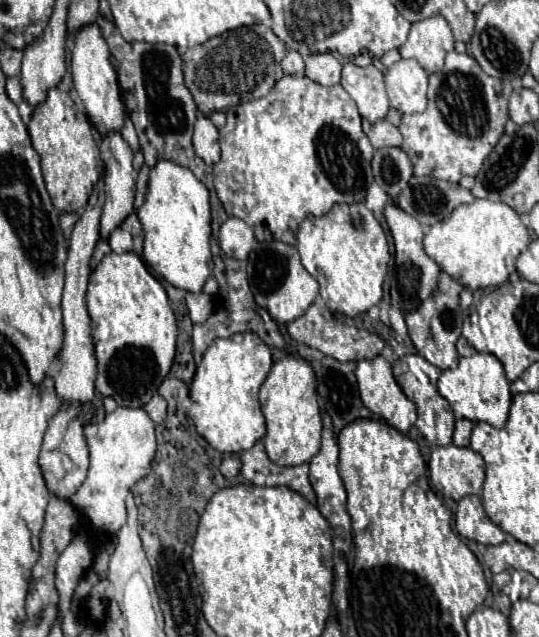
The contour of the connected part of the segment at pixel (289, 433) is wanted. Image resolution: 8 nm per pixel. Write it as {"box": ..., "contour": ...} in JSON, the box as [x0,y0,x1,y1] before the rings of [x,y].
{"box":[259,354,321,466],"contour":[[[287,354],[277,360],[261,386],[259,402],[267,420],[267,434],[263,438],[269,458],[279,466],[297,466],[309,462],[321,446],[321,408],[317,402],[317,378],[311,364],[301,358]]]}

